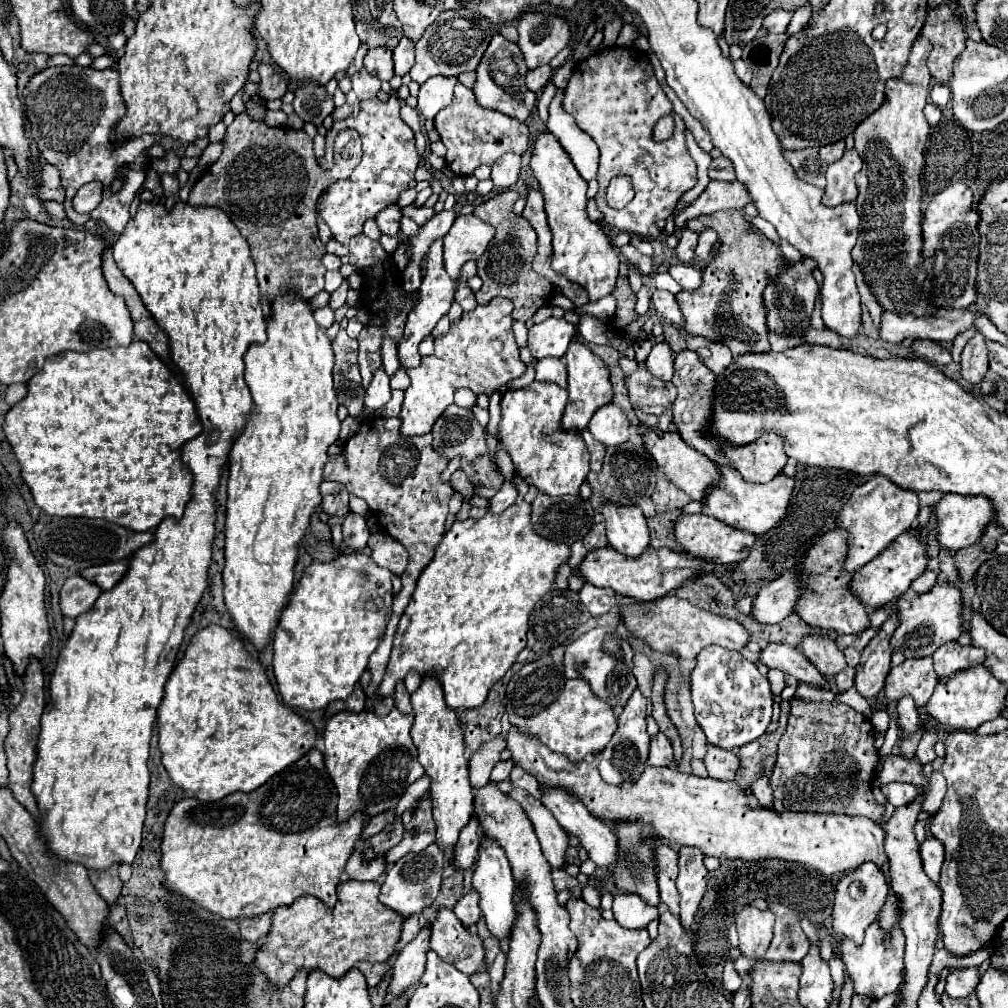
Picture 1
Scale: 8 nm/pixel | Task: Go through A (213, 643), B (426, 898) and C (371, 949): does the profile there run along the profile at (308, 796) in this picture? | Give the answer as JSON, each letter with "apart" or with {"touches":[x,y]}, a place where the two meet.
{"A":{"touches":[255,788]},"B":"apart","C":{"touches":[315,897]}}

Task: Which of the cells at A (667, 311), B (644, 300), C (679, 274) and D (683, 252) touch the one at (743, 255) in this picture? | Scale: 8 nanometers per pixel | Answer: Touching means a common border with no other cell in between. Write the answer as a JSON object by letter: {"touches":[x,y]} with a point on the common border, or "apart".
{"A":{"touches":[680,311]},"B":"apart","C":{"touches":[699,286]},"D":{"touches":[692,230]}}

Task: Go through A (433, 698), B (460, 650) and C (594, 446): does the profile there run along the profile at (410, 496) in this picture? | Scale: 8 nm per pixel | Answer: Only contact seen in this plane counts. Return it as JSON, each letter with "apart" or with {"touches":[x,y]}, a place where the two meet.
{"A":"apart","B":{"touches":[402,615]},"C":"apart"}

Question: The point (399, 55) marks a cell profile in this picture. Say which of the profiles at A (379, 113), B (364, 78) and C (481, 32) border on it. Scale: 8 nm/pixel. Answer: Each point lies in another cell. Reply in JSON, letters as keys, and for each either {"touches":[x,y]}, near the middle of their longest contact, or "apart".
{"A":"apart","B":"apart","C":{"touches":[414,59]}}

